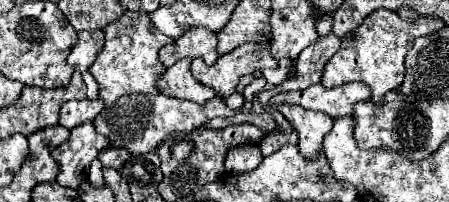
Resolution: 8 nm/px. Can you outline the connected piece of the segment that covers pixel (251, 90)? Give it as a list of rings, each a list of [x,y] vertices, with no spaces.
[[[256,78],[252,84],[248,84],[246,88],[244,88],[244,96],[246,96],[246,102],[242,104],[242,108],[240,110],[250,110],[252,108],[252,98],[264,88],[264,84],[266,84],[266,80],[264,78]]]

